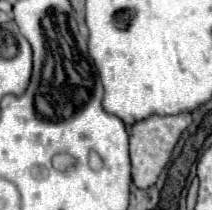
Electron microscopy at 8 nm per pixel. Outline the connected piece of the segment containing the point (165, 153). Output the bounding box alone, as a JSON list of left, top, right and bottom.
[130,114,192,190]

